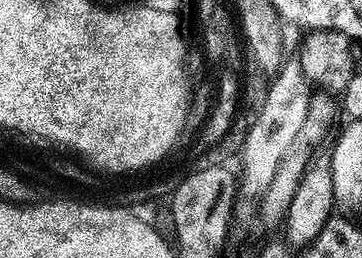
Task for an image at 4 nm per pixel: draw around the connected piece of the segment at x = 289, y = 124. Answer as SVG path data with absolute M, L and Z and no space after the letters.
M287 59L283 68L274 74L268 91L268 99L247 132L245 142L241 145L243 165L246 173L260 183L271 179L276 167L283 160L284 154L292 150L295 139L299 139L307 123L307 108L313 96L312 82L307 80L298 59Z

